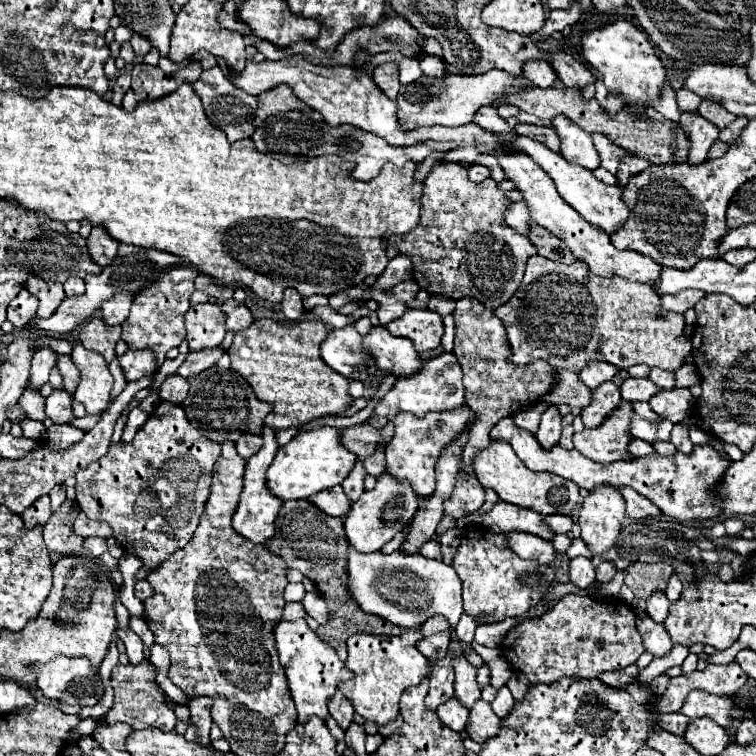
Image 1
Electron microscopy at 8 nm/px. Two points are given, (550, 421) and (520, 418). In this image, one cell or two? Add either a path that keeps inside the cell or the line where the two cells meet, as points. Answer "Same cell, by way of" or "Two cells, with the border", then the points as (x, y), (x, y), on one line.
Two cells, with the border (535, 435), (539, 429), (541, 416), (544, 414), (544, 411), (548, 410), (553, 404)

